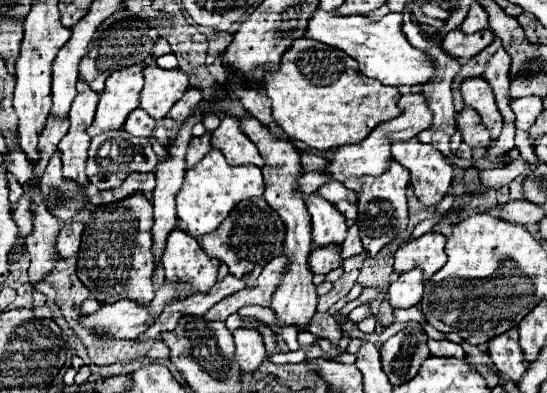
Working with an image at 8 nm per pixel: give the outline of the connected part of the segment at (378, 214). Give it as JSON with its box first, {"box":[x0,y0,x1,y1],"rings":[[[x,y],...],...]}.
{"box":[345,161,409,257],"rings":[[[391,161],[389,169],[381,177],[367,177],[367,179],[347,179],[345,187],[353,189],[357,195],[357,227],[361,231],[361,243],[369,257],[375,257],[385,245],[389,245],[393,239],[403,235],[407,229],[407,199],[405,191],[409,185],[409,171]]]}

